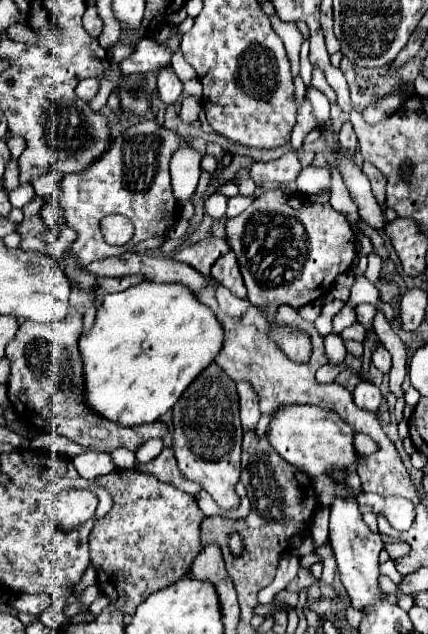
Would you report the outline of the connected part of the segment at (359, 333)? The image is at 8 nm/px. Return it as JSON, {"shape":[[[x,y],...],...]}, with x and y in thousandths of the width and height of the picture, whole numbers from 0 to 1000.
{"shape":[[[829,509],[825,516],[811,516],[811,519],[797,522],[797,535],[801,538],[843,538],[848,541],[853,538],[853,528],[857,528],[857,522],[839,509]]]}

